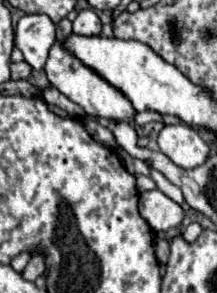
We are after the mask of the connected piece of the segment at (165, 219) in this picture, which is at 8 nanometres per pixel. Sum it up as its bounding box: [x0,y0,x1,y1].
[140,189,184,231]

